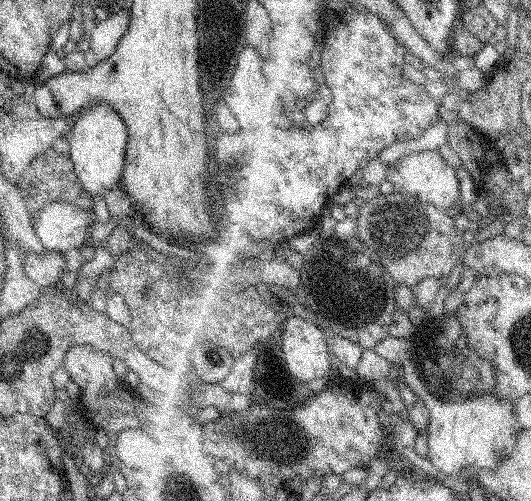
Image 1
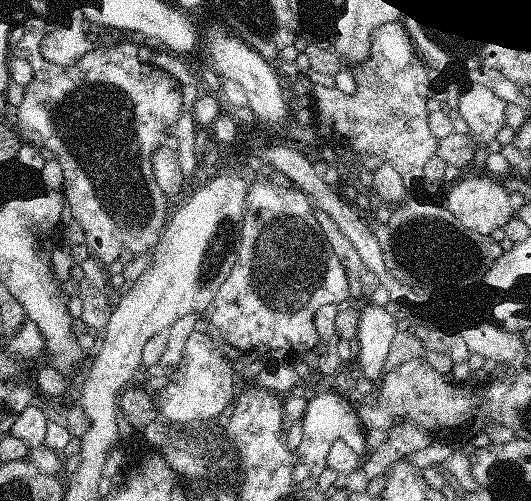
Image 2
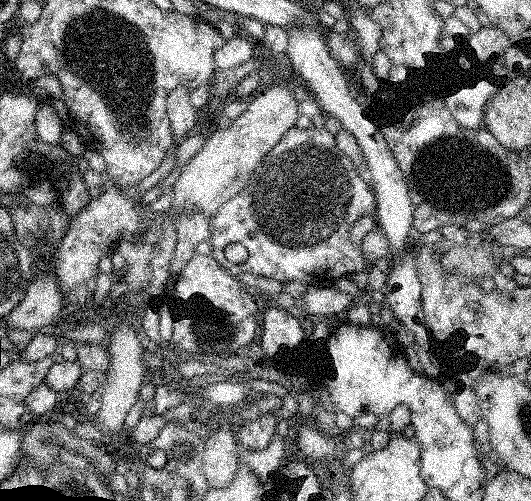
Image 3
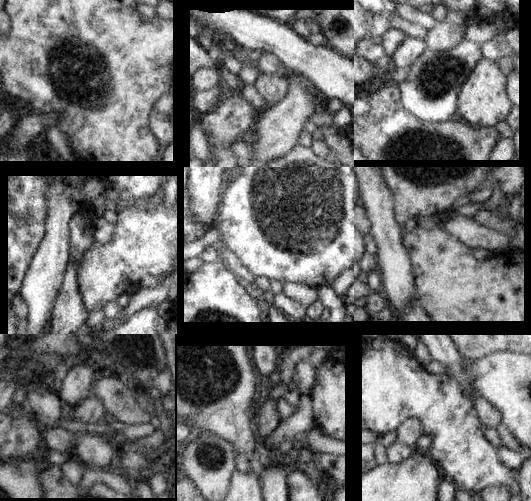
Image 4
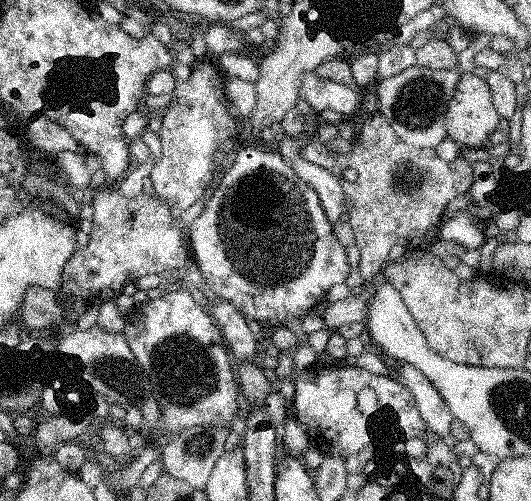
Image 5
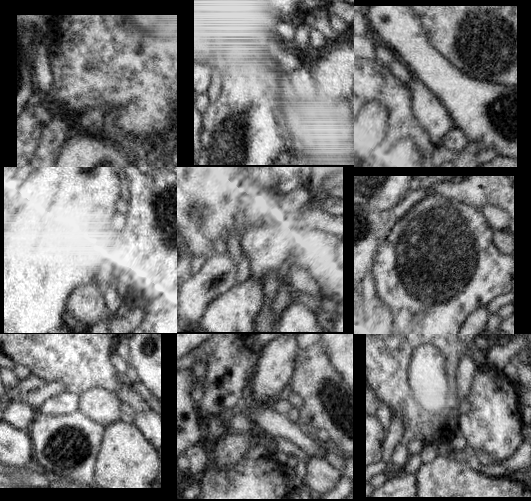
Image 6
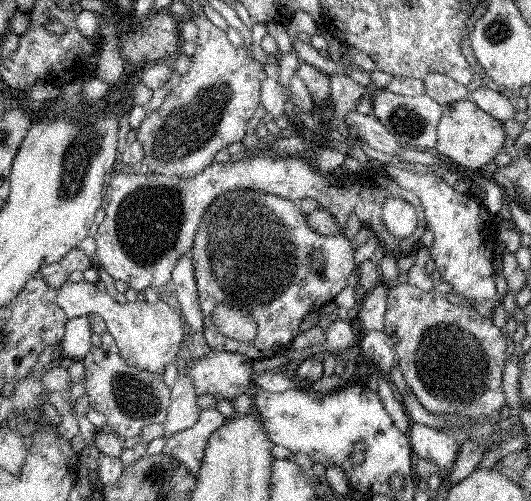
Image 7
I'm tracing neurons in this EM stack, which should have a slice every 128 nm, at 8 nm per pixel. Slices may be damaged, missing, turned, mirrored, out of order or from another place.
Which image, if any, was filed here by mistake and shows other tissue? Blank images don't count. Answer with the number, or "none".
1

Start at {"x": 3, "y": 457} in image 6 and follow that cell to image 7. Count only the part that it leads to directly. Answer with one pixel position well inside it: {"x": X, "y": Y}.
{"x": 367, "y": 129}

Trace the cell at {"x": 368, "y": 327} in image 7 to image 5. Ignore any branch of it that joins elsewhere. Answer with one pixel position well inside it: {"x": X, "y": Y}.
{"x": 353, "y": 310}

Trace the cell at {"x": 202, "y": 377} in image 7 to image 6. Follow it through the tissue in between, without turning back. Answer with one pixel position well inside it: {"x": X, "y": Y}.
{"x": 267, "y": 247}

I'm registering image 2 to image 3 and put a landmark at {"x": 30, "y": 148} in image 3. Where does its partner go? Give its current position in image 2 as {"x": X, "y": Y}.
{"x": 18, "y": 211}

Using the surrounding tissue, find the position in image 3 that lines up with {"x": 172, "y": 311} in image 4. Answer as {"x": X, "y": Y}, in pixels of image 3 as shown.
{"x": 164, "y": 277}

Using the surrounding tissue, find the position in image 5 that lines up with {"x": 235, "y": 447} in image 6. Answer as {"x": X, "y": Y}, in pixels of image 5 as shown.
{"x": 41, "y": 442}

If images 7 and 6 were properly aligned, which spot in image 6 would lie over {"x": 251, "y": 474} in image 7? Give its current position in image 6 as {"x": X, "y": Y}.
{"x": 284, "y": 320}

